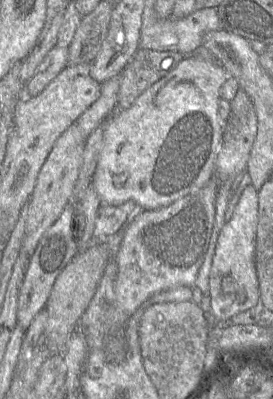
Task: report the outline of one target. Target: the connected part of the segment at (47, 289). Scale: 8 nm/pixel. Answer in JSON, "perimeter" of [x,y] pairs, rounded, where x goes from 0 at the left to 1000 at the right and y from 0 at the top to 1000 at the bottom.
{"perimeter":[[[260,504],[234,519],[216,546],[150,594],[114,639],[66,749],[62,815],[99,825],[125,794],[168,769],[194,714],[249,659],[289,634],[275,591],[275,516]]]}

